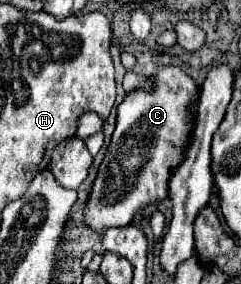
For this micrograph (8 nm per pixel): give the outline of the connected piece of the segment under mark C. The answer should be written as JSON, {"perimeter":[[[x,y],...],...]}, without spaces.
{"perimeter":[[[160,66],[152,74],[152,90],[136,88],[124,96],[116,114],[116,130],[82,210],[88,230],[126,226],[136,212],[158,206],[168,196],[168,180],[192,142],[192,108],[198,98],[198,84],[180,66]]]}

